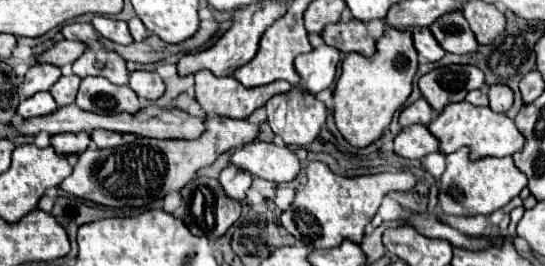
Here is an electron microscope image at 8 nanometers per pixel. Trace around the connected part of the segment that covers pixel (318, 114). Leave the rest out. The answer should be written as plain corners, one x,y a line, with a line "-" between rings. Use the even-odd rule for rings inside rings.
293,89
267,103
267,123
285,145
309,145
325,125
327,109
313,95

